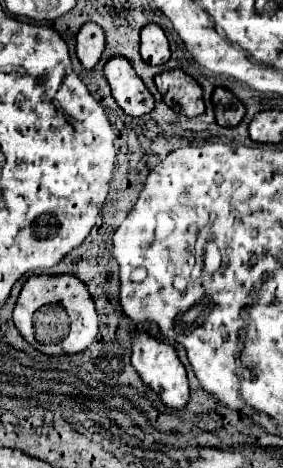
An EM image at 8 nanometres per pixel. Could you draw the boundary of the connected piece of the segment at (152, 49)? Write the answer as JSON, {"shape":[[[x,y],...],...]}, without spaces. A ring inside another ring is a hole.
{"shape":[[[150,22],[142,28],[140,54],[148,64],[164,64],[170,58],[170,42],[158,24]]]}

